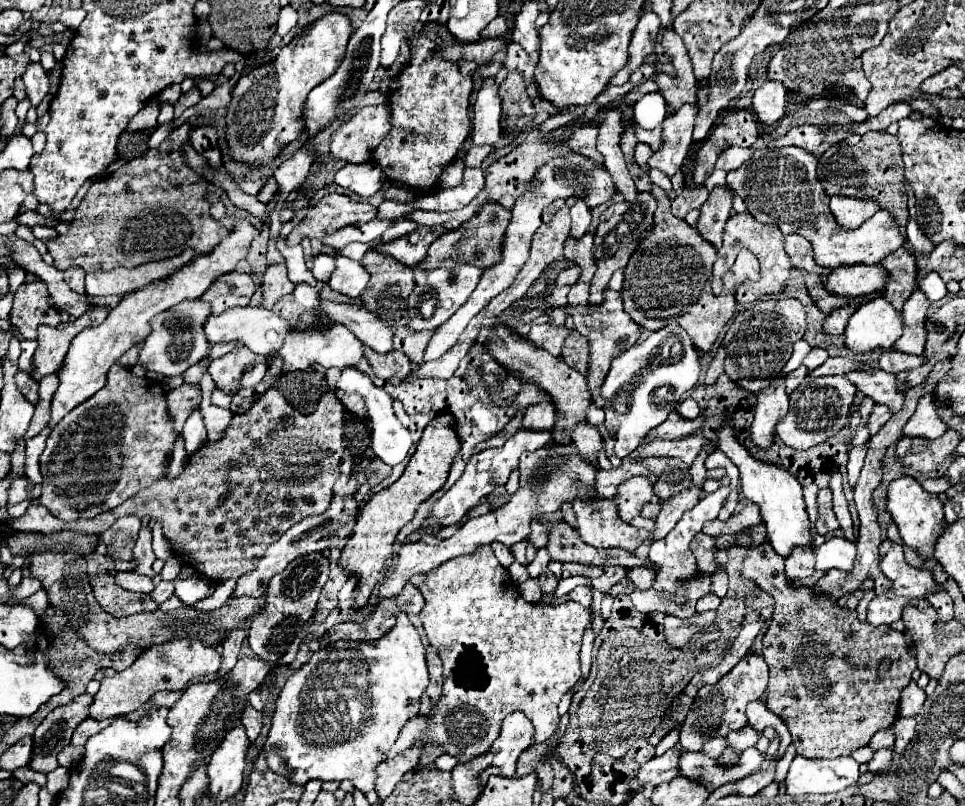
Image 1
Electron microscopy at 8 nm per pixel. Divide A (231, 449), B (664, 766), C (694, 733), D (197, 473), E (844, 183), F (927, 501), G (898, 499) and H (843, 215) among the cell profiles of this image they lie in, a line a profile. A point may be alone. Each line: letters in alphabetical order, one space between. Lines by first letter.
A D
B
C
E
F G
H

